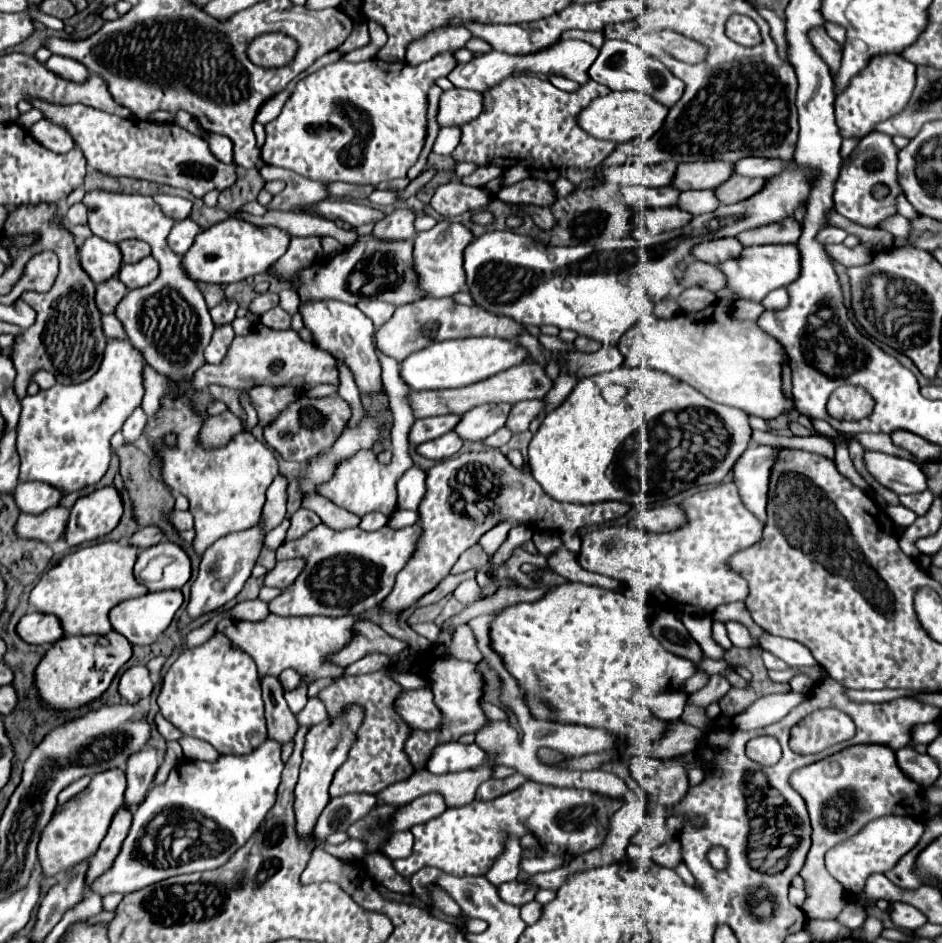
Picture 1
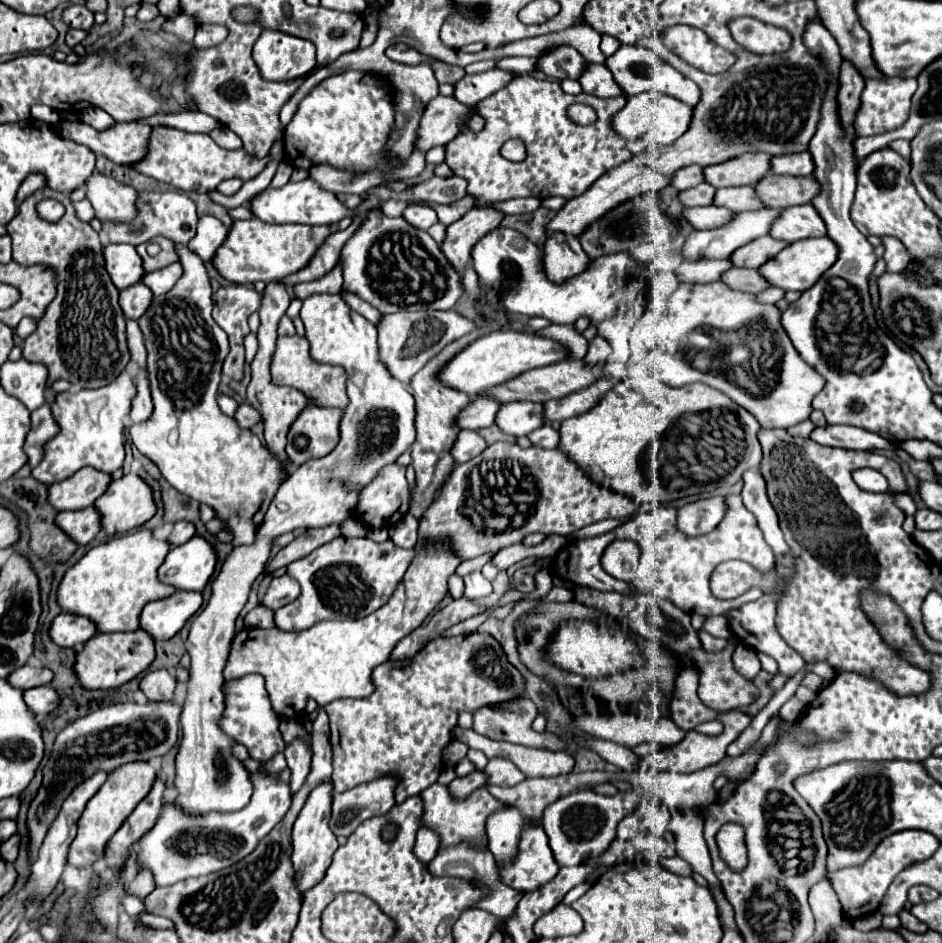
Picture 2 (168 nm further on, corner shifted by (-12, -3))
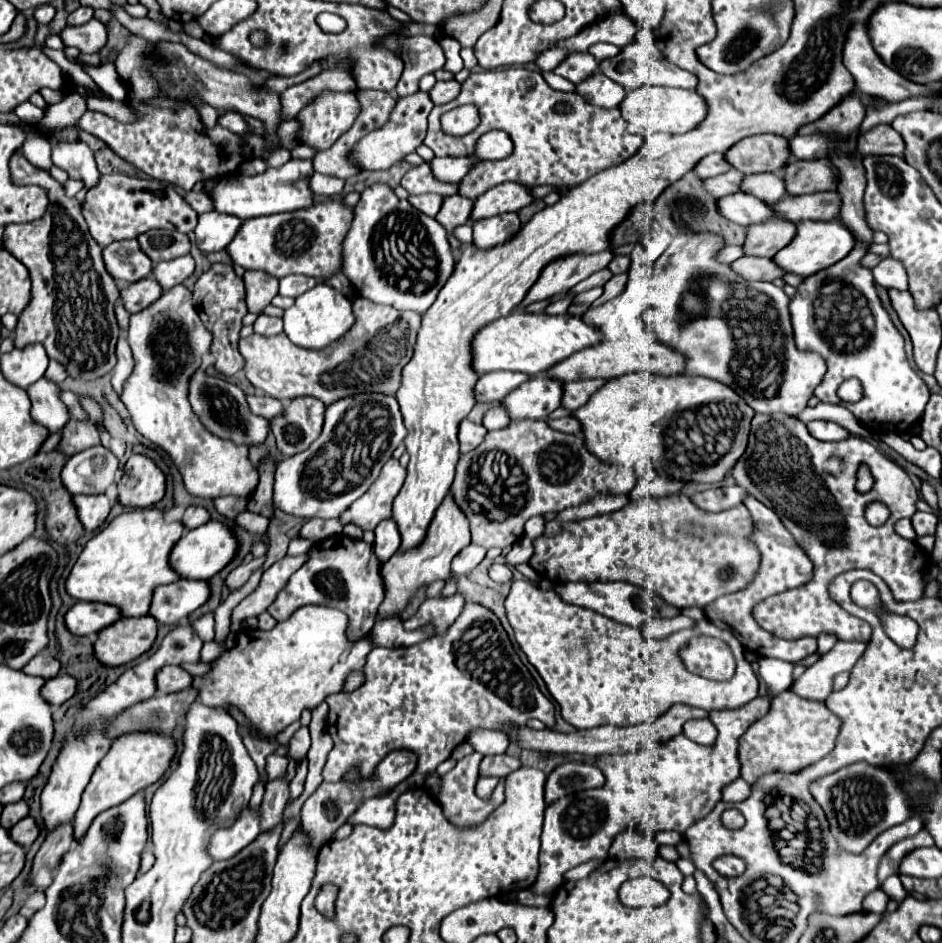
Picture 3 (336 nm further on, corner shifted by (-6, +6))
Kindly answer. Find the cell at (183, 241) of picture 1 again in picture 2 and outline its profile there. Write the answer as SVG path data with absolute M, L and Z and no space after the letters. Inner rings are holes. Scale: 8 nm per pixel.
M205 215L199 219L197 235L189 241L189 251L197 253L203 261L211 261L215 251L223 245L223 241L229 235L229 227L223 225L219 219Z

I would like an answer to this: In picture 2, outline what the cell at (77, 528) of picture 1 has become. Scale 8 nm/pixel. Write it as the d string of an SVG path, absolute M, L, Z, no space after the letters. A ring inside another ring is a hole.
M135 473L115 479L105 495L97 499L95 507L103 515L103 529L107 535L137 529L157 511L153 489Z

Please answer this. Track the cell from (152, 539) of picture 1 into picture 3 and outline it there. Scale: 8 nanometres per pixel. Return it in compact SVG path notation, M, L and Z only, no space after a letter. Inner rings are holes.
M189 506L189 508L185 510L181 522L183 522L183 526L185 526L187 530L197 528L197 526L209 522L209 512L207 512L203 506Z

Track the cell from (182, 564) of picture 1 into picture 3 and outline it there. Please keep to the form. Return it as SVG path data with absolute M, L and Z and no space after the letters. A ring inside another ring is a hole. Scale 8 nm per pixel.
M215 520L205 522L199 528L187 530L179 542L173 546L171 550L171 568L181 576L181 578L189 578L189 580L209 580L213 574L217 574L221 568L225 568L229 564L229 560L235 556L237 550L237 540L231 534L231 530Z

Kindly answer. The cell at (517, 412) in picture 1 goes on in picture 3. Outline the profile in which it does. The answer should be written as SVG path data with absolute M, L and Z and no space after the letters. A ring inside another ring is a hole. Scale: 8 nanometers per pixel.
M579 380L579 382L569 382L563 386L563 398L561 398L561 406L567 410L577 410L583 404L587 404L587 400L591 398L591 394L595 394L601 386L605 384L605 380Z

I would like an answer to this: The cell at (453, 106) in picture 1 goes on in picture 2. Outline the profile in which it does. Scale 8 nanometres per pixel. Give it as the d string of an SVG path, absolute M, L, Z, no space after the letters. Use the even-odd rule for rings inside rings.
M435 97L429 101L429 105L423 111L419 129L417 129L417 143L413 147L421 151L429 151L431 147L449 143L461 129L461 119L467 121L467 125L473 131L483 129L483 119L473 113L471 107L461 105L453 97ZM467 115L471 115L467 119Z

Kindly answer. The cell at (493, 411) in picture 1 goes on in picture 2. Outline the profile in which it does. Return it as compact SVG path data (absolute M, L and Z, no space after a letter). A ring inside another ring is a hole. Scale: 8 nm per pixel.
M533 401L503 403L495 423L503 433L509 433L515 437L529 435L529 431L535 431L545 423L543 403L533 403Z

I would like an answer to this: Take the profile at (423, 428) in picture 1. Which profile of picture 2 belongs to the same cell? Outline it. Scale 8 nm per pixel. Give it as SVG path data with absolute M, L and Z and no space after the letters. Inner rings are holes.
M479 393L479 399L473 399L469 407L465 407L465 411L459 413L457 417L457 425L461 429L481 429L481 427L489 427L493 425L493 419L499 411L501 403L497 399L493 399L487 393Z

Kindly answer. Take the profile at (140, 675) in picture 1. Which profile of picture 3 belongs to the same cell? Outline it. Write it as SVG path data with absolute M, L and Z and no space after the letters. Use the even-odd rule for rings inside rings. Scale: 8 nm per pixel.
M163 666L155 676L155 684L157 684L157 694L179 692L191 686L191 674L179 666Z

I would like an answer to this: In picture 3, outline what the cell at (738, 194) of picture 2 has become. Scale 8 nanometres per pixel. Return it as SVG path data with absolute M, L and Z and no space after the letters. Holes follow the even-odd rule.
M751 174L747 178L743 178L743 182L739 184L741 192L759 198L765 204L773 204L779 202L779 198L785 196L785 186L783 186L783 178L779 174Z

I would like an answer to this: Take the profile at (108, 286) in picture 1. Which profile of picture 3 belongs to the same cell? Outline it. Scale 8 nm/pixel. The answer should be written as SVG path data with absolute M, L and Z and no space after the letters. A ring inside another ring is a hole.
M147 276L147 278L143 278L139 282L133 282L127 288L123 288L121 300L123 300L125 310L133 314L133 312L139 312L139 310L147 308L147 304L155 302L155 298L159 298L159 292L163 292L161 286L151 276Z

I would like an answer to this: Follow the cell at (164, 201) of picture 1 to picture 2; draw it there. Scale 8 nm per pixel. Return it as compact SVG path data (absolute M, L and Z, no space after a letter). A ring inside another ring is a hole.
M137 191L137 219L129 223L101 223L101 235L105 243L129 243L141 245L153 237L167 237L173 243L189 243L197 233L195 203L179 191Z

